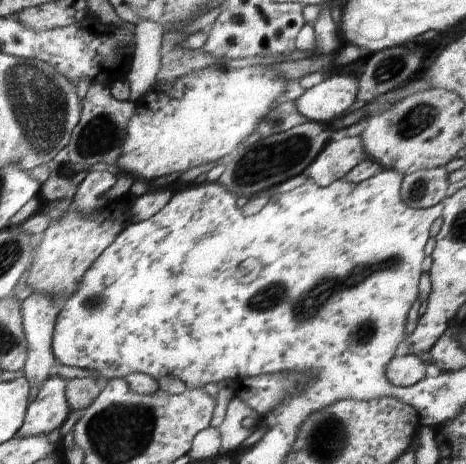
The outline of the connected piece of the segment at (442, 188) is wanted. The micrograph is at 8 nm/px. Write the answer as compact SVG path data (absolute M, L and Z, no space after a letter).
M446 167L420 169L405 175L401 184L402 200L410 208L432 208L449 196L449 171Z

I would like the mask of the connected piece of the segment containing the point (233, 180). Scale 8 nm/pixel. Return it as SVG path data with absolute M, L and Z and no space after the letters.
M314 120L260 139L236 153L217 182L229 189L230 194L246 198L252 198L266 189L275 189L281 182L304 172L314 162L324 145L331 140L333 130L331 125Z

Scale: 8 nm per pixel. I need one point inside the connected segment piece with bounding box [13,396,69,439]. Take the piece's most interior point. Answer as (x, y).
(40, 420)

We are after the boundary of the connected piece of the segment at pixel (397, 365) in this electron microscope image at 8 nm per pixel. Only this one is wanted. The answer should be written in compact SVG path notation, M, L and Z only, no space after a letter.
M413 354L394 356L386 375L392 385L409 387L426 378L426 363Z

